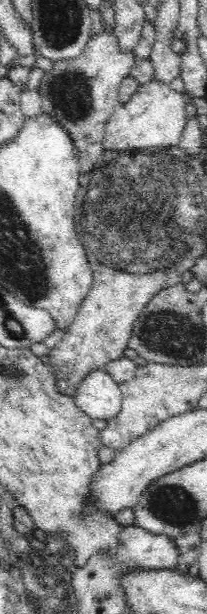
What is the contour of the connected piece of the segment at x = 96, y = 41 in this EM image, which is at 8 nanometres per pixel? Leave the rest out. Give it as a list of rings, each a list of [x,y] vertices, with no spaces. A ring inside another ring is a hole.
[[[102,32],[92,37],[76,60],[60,59],[60,62],[56,62],[37,88],[41,95],[42,111],[48,113],[76,145],[81,175],[91,171],[99,156],[105,152],[105,125],[120,105],[119,86],[129,77],[135,57],[120,50],[114,36]]]

